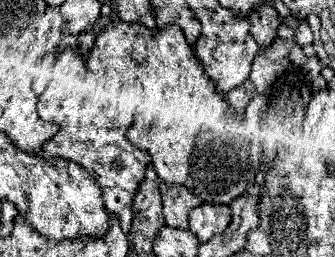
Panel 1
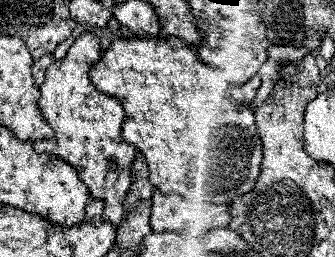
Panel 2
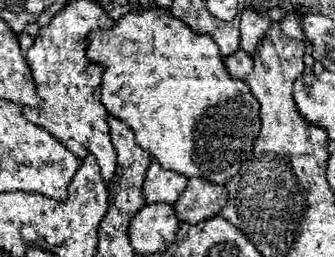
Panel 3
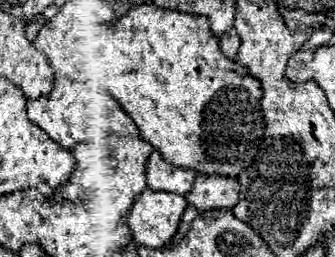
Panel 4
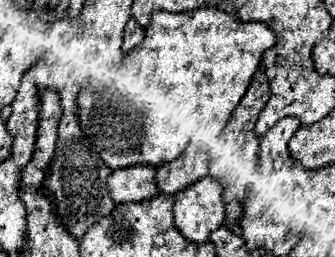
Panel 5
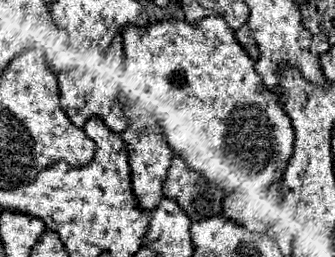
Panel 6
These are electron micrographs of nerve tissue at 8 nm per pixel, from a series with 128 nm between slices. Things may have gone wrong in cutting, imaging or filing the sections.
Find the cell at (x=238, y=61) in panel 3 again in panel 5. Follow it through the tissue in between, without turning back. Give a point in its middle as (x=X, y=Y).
(x=132, y=35)

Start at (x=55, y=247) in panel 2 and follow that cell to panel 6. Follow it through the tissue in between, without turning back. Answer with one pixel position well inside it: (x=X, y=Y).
(x=92, y=209)

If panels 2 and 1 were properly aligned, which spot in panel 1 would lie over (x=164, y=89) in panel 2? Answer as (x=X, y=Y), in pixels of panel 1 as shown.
(x=160, y=73)

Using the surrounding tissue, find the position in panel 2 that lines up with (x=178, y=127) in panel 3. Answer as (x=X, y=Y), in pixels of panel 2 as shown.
(x=188, y=159)

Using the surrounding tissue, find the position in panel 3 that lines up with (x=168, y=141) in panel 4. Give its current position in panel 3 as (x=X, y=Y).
(x=172, y=147)

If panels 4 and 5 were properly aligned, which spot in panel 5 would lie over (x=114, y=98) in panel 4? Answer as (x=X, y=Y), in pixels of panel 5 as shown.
(x=246, y=98)

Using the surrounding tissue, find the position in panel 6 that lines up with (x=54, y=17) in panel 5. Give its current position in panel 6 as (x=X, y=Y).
(x=324, y=35)

